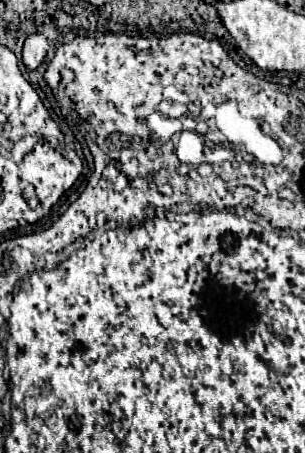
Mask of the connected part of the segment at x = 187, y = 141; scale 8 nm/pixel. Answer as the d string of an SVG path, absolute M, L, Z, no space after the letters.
M184 131L177 144L176 155L182 163L197 165L197 158L192 156L197 156L195 151L201 152L201 149L199 141L196 141L196 132Z

